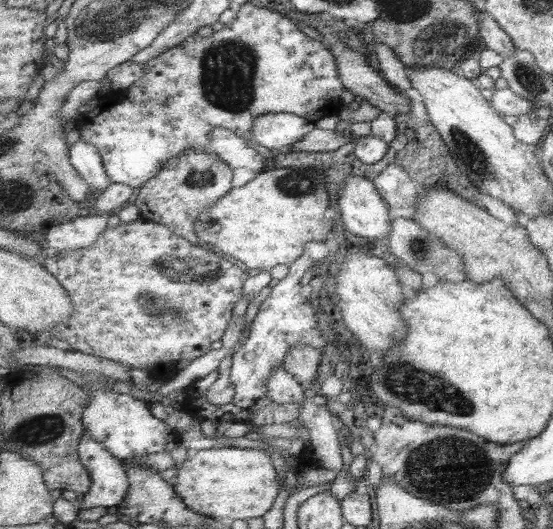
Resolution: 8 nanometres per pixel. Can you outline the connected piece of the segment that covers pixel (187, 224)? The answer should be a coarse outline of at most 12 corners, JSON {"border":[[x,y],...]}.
{"border":[[187,152],[139,190],[145,221],[191,243],[238,183],[219,155]]}

